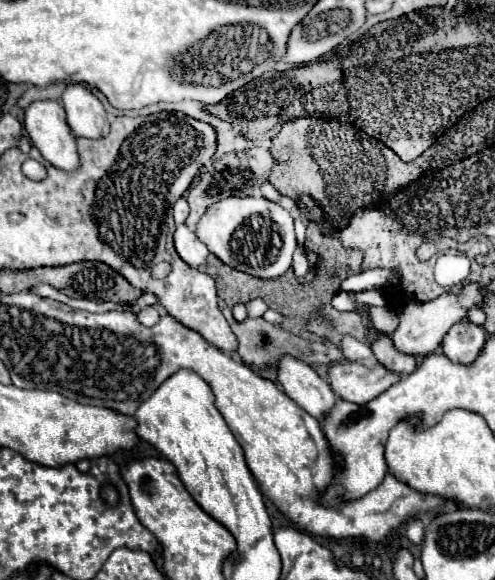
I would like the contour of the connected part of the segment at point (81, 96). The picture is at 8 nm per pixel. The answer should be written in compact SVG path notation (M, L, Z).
M69 84L61 96L67 124L75 136L103 138L109 134L107 112L99 98L83 84Z

